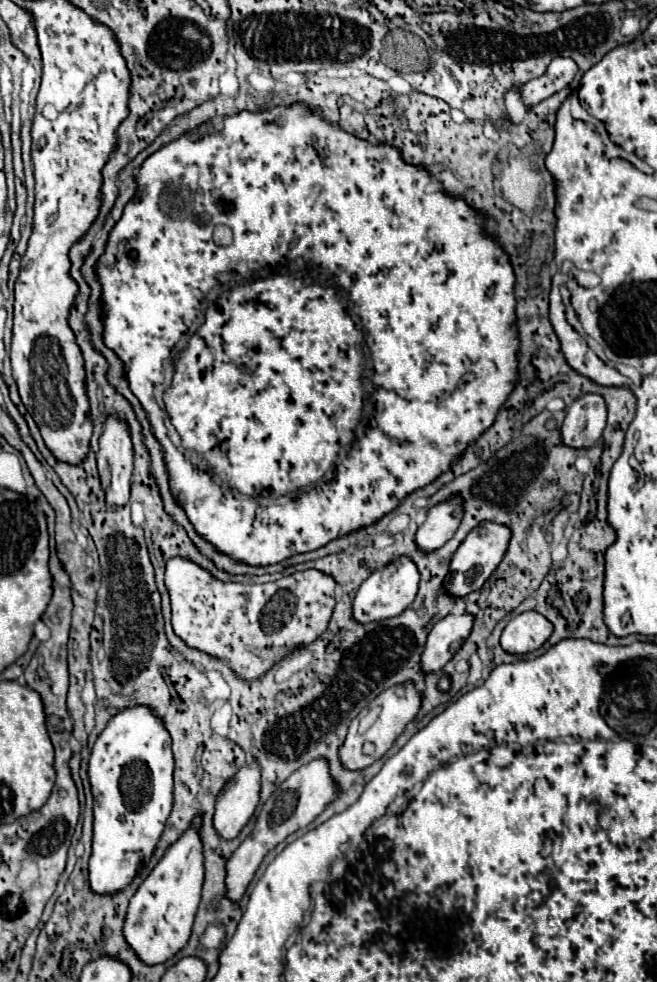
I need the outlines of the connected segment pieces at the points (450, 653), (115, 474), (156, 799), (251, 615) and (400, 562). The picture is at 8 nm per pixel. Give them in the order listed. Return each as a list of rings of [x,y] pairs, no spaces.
[[[450,613],[444,619],[440,619],[432,627],[422,653],[424,673],[440,671],[468,639],[472,625],[474,625],[474,617],[470,613],[462,613],[462,615]]]
[[[108,415],[104,431],[100,435],[100,451],[96,455],[102,489],[106,503],[112,507],[126,505],[130,499],[130,479],[134,449],[128,431],[128,423],[118,415]]]
[[[146,705],[120,709],[98,735],[88,777],[94,795],[94,839],[88,863],[94,893],[116,893],[144,867],[172,811],[172,739],[164,721]]]
[[[172,557],[166,563],[166,587],[170,591],[172,627],[176,635],[180,635],[190,647],[226,659],[232,671],[244,679],[262,677],[272,665],[276,665],[296,647],[308,645],[316,637],[320,637],[320,633],[324,633],[324,629],[328,627],[328,621],[336,605],[334,599],[336,581],[332,575],[318,569],[298,571],[264,585],[240,585],[240,583],[224,583],[212,577],[208,569],[200,567],[198,563],[186,557]]]
[[[406,555],[398,557],[396,561],[390,561],[382,569],[376,569],[358,589],[356,599],[354,599],[354,619],[360,623],[370,623],[370,621],[382,621],[388,617],[400,615],[416,597],[420,583],[420,573],[414,561]]]

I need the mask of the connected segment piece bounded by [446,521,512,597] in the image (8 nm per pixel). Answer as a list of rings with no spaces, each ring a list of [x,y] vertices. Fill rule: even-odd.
[[[482,521],[480,527],[474,527],[468,537],[460,543],[458,551],[452,557],[450,563],[450,579],[446,581],[448,585],[448,593],[452,593],[454,597],[464,597],[476,589],[480,589],[484,585],[484,581],[492,575],[492,571],[500,565],[508,543],[510,543],[512,531],[502,525],[502,523],[494,523],[494,521]]]

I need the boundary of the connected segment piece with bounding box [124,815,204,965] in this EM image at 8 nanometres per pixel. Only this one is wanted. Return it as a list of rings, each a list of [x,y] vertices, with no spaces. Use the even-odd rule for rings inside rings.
[[[196,815],[192,825],[180,835],[180,839],[176,839],[176,843],[166,849],[164,857],[130,899],[124,937],[146,965],[164,963],[188,943],[204,883],[204,845],[200,839],[200,827],[202,815]]]

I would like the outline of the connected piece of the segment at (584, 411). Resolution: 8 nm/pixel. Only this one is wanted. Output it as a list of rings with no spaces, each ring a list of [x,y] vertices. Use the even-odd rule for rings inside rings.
[[[586,393],[566,411],[562,441],[572,447],[592,447],[606,427],[606,401],[602,395]]]

